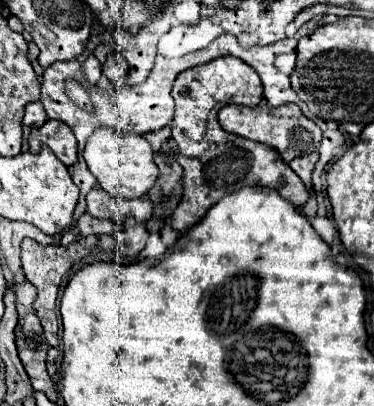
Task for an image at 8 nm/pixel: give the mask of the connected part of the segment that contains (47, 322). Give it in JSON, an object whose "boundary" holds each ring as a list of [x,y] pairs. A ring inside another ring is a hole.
{"boundary":[[[79,242],[73,246],[41,246],[41,244],[29,244],[29,250],[25,252],[25,246],[21,250],[21,260],[23,260],[23,270],[25,270],[25,278],[37,288],[37,300],[35,300],[35,312],[43,324],[43,332],[45,338],[49,342],[49,362],[57,362],[59,356],[59,322],[57,322],[57,314],[55,314],[55,302],[57,302],[57,292],[59,292],[59,284],[63,280],[63,276],[69,272],[67,266],[73,266],[73,262],[79,260]]]}

